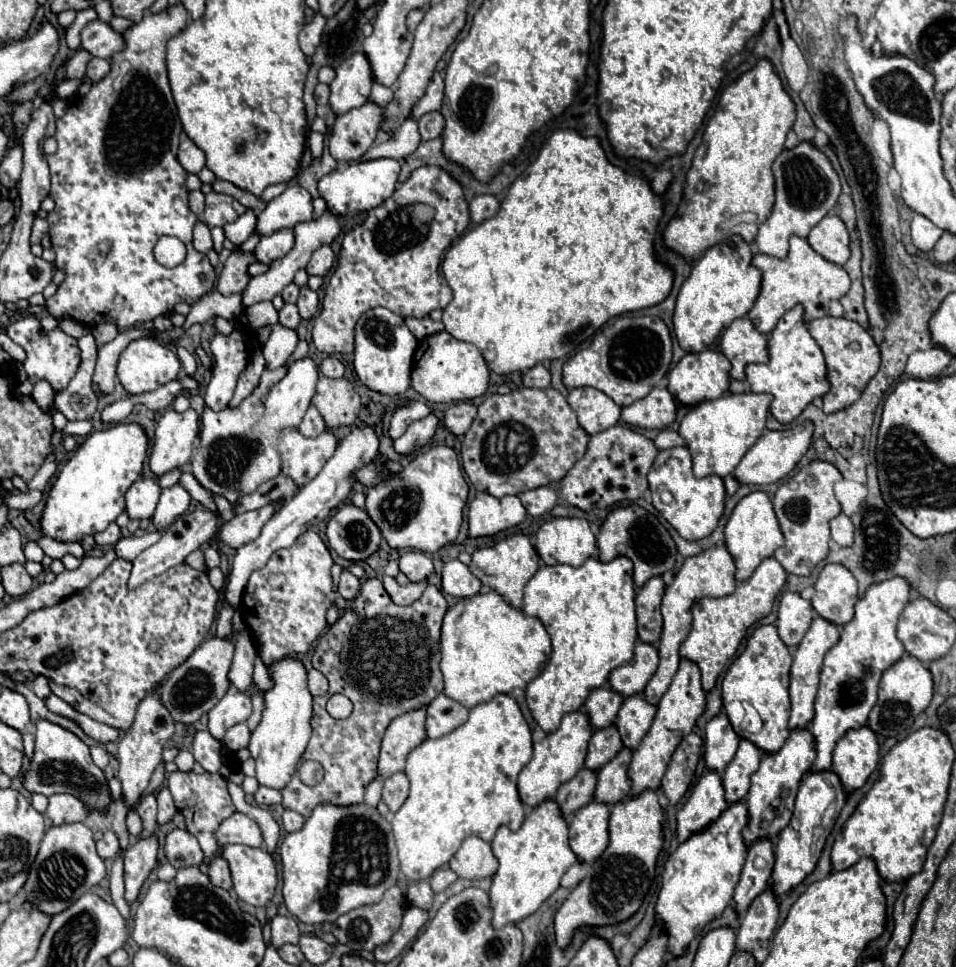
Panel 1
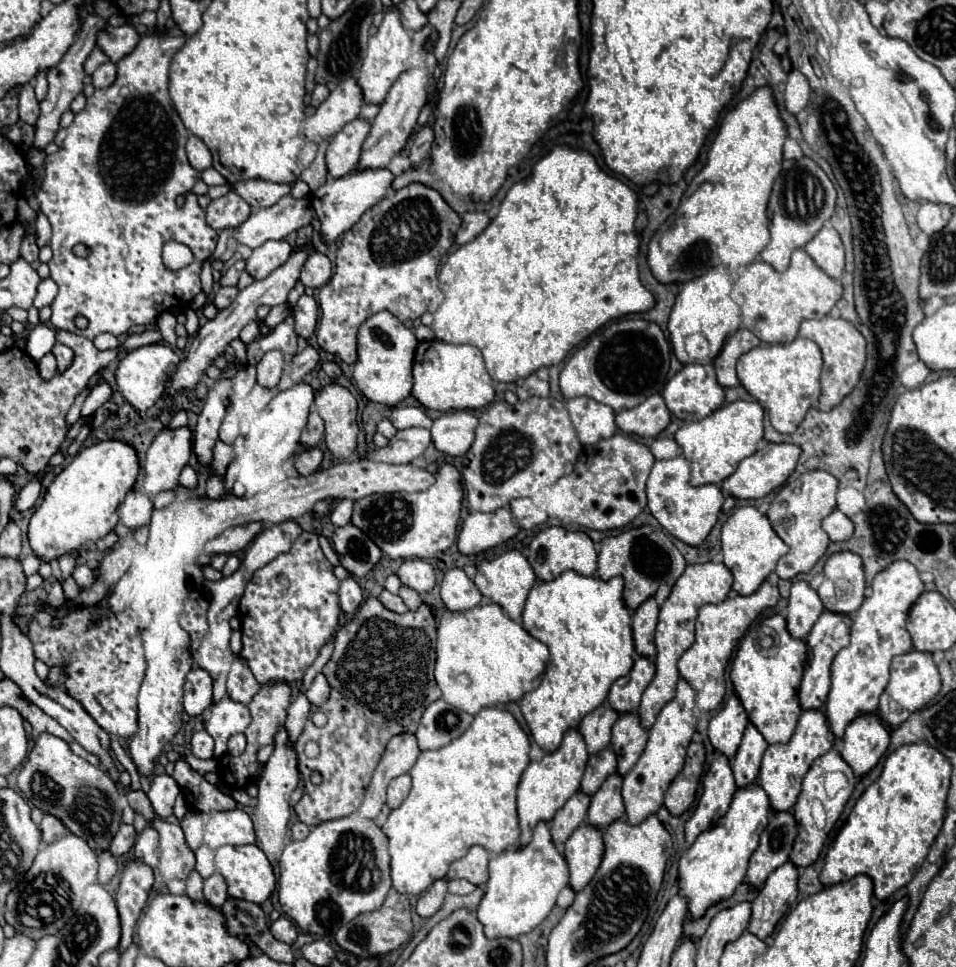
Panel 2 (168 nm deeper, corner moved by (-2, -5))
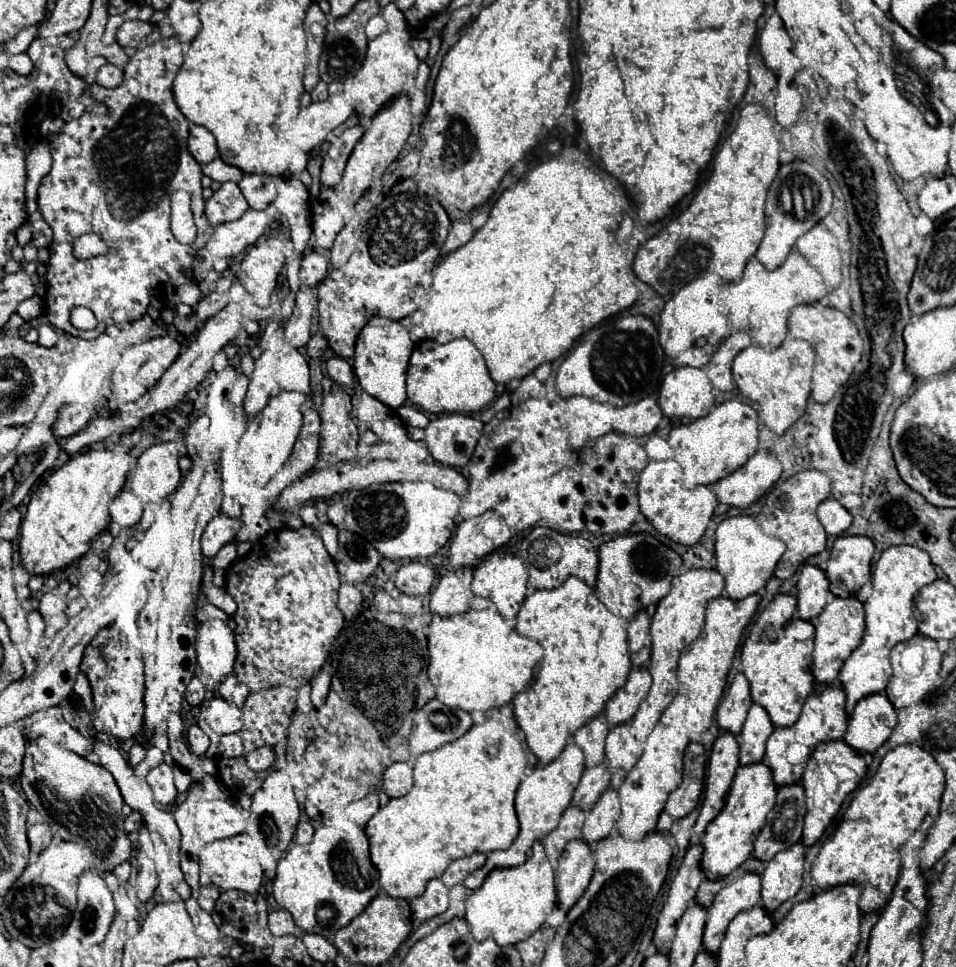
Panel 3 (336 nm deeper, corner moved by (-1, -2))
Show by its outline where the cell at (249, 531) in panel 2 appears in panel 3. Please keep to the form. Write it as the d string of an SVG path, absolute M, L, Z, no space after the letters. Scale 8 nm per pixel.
M225 513L213 517L203 531L203 553L207 557L215 557L223 545L235 541L241 525L243 525L241 519L229 517Z

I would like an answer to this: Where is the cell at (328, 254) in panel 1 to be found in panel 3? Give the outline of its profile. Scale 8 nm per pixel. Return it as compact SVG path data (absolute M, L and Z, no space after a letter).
M309 251L309 253L301 259L299 279L301 279L305 285L317 285L327 273L329 273L329 263L327 263L327 259L325 259L319 251Z

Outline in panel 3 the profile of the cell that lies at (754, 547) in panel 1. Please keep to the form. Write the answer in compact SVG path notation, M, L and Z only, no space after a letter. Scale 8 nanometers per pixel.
M737 515L729 517L719 523L717 527L717 571L725 577L725 595L731 599L745 599L747 595L759 593L769 577L775 571L777 561L785 553L785 543L781 539L767 535L759 521L751 515Z

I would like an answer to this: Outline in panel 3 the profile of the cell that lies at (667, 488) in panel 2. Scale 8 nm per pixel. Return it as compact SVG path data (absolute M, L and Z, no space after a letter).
M651 459L639 475L639 505L645 517L667 537L683 545L695 545L707 531L713 511L719 499L711 485L697 485L687 489L681 485L681 465L675 459L655 461Z

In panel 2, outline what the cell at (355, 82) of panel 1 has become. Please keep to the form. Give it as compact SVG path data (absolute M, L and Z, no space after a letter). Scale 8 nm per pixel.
M346 78L330 92L330 96L318 106L318 110L304 120L304 136L312 142L322 142L354 118L358 118L364 104L362 90L356 78Z

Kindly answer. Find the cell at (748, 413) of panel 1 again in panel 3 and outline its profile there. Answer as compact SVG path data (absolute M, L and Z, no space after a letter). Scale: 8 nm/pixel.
M727 399L717 405L709 415L693 419L689 425L675 425L669 433L669 443L675 449L675 459L683 469L683 485L711 485L741 467L751 455L757 453L759 443L759 415L739 399Z

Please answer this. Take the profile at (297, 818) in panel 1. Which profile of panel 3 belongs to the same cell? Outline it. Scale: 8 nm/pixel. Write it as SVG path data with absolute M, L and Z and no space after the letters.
M299 821L295 829L295 841L305 845L311 841L311 835L313 835L313 825L309 821Z

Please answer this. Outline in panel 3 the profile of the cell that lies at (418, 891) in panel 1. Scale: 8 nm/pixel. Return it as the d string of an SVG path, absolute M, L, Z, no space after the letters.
M439 877L427 883L427 889L423 895L411 899L411 909L419 919L429 919L433 915L439 915L447 911L447 907L449 907L449 889Z

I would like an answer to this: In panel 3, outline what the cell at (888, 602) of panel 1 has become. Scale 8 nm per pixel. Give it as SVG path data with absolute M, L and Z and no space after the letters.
M911 545L889 547L887 551L883 551L881 559L877 561L877 565L871 573L873 591L863 605L863 611L865 611L863 639L839 671L839 683L847 697L847 705L845 705L847 715L853 713L857 701L861 701L863 697L883 693L883 689L889 681L889 653L891 653L891 649L897 643L911 639L917 633L917 625L911 619L913 597L923 587L927 587L933 579L935 579L935 567L931 565L925 551L911 547Z

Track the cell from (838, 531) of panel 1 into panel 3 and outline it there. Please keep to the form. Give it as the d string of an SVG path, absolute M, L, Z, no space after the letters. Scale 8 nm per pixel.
M833 497L825 499L819 507L817 507L817 519L821 521L821 525L825 527L825 531L829 535L841 535L845 533L851 523L853 523L853 517L851 513Z

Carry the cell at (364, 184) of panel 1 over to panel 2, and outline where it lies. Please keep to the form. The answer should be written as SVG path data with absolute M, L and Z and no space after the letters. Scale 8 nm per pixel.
M364 168L364 170L354 170L348 176L342 178L330 178L326 184L322 184L316 192L314 198L310 198L310 204L322 222L322 240L324 242L334 242L340 234L350 230L358 222L358 218L370 210L370 206L376 206L392 188L394 174L388 168Z

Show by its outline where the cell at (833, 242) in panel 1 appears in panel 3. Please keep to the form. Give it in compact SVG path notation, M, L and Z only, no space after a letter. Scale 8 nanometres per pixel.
M817 223L811 231L797 239L797 249L809 259L809 263L823 275L829 289L837 287L841 281L841 253L837 239L823 225Z

